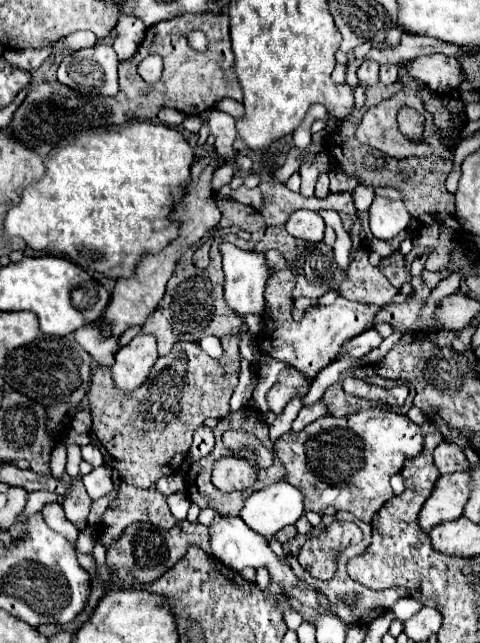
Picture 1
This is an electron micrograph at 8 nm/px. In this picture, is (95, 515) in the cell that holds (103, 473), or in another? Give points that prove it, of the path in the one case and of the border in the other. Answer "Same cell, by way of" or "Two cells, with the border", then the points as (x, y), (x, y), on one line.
Two cells, with the border (93, 501), (102, 498), (102, 496), (106, 496), (106, 494), (108, 494), (110, 490), (113, 490), (114, 486), (116, 485)

